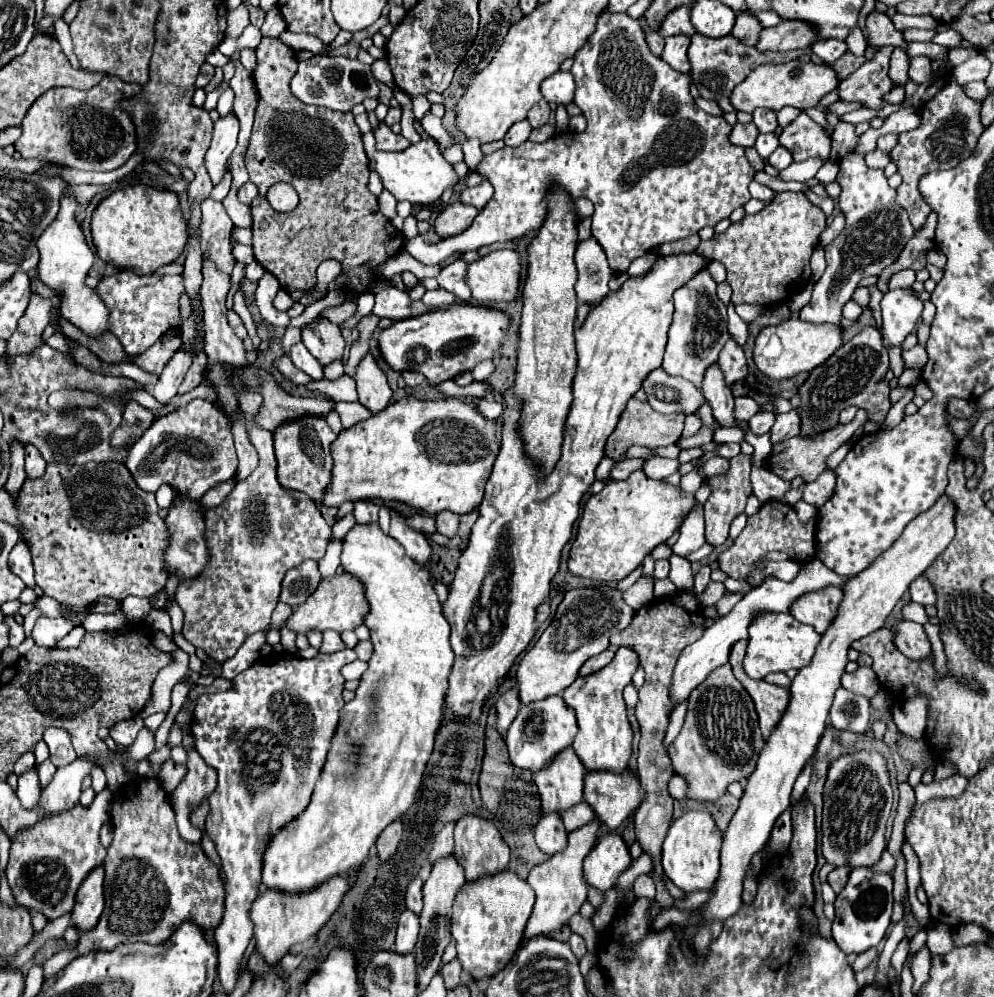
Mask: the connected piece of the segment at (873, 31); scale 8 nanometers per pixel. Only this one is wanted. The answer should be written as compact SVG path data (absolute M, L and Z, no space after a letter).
M872 11L866 17L866 27L868 27L868 41L870 45L878 45L878 47L901 47L905 52L907 50L907 43L902 41L902 31L898 31L892 23L892 19L886 13L878 13Z

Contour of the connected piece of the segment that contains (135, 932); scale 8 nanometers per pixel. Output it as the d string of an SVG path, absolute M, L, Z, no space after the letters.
M132 779L124 787L120 787L114 793L112 809L112 829L114 839L108 847L108 855L102 863L106 879L104 879L104 895L106 895L106 907L100 917L100 923L96 929L82 933L78 947L74 951L60 951L48 961L44 961L44 979L56 975L60 969L64 969L74 957L86 955L90 951L112 951L116 945L126 941L142 941L148 945L160 945L164 943L184 921L194 921L198 927L214 929L218 927L224 911L222 903L222 879L218 867L204 855L202 847L198 843L186 843L178 829L174 819L174 809L168 801L168 795L160 787L156 779Z

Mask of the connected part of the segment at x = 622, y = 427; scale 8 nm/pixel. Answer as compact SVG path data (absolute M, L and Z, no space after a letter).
M630 399L624 413L620 415L618 427L614 429L614 433L606 441L606 457L610 457L614 463L618 463L618 461L626 459L626 451L632 445L646 447L646 449L658 449L664 445L674 445L680 439L682 429L684 429L684 415L682 413L662 415L662 413L654 411L648 403L638 401L638 399Z

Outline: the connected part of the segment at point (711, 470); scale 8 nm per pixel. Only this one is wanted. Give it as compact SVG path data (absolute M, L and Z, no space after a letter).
M712 457L712 459L708 459L708 461L704 463L702 473L708 475L708 477L714 477L714 475L724 475L724 473L728 473L728 469L730 469L730 461L728 461L728 459L724 457Z

